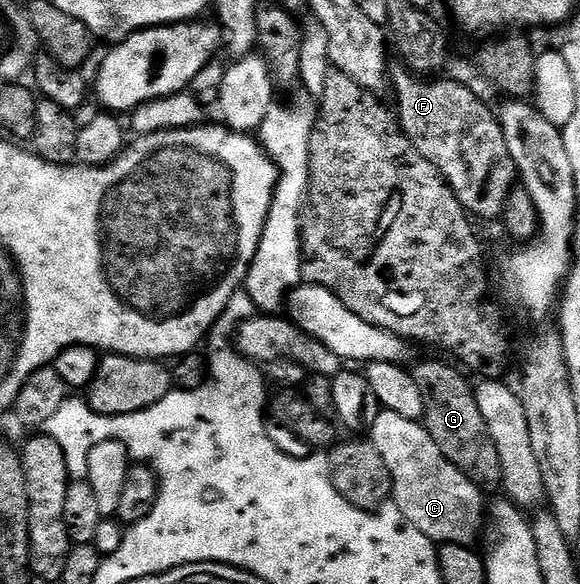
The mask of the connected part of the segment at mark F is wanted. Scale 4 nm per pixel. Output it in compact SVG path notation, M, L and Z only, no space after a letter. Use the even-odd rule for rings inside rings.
M393 64L390 69L390 85L393 90L396 88L394 116L414 147L418 147L420 154L440 170L441 177L448 182L465 213L473 218L481 217L484 221L492 221L495 217L496 220L503 218L506 199L517 184L518 174L497 114L494 109L492 113L491 107L462 82L436 80L440 79L425 79L403 64Z

